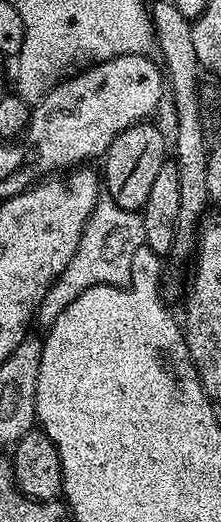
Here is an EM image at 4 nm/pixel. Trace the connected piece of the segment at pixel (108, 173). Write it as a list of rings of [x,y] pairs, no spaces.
[[[143,123],[128,127],[112,143],[104,154],[106,166],[100,169],[104,178],[104,189],[108,192],[109,200],[114,201],[120,207],[137,213],[145,209],[148,203],[148,195],[152,192],[152,183],[156,175],[160,175],[160,167],[168,163],[168,141],[162,138],[160,130],[154,123]]]

